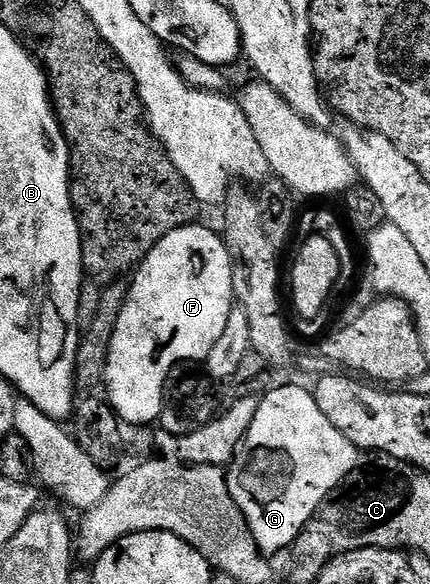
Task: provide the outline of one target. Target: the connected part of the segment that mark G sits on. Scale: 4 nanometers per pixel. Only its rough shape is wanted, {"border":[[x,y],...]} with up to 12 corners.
{"border":[[312,392],[258,400],[227,466],[262,553],[288,550],[359,450]]}

